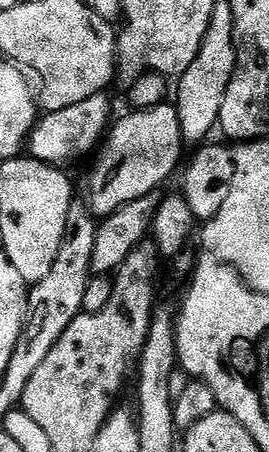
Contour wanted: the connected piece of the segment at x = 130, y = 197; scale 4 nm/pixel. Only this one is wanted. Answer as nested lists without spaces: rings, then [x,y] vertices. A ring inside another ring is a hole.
[[[162,103],[150,109],[129,111],[129,114],[122,121],[115,122],[113,130],[111,129],[112,125],[108,130],[109,138],[107,133],[92,158],[93,170],[89,173],[87,200],[89,209],[98,219],[110,217],[115,211],[119,211],[119,207],[135,203],[135,199],[157,193],[160,185],[173,172],[176,174],[182,164],[183,142],[176,104]]]

